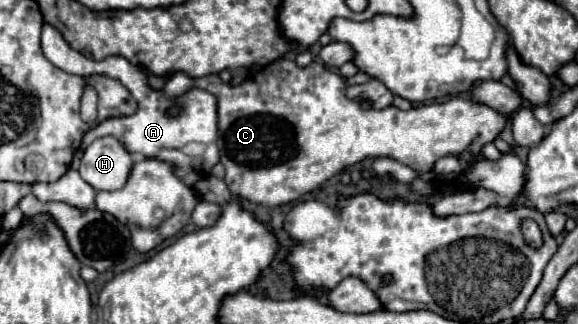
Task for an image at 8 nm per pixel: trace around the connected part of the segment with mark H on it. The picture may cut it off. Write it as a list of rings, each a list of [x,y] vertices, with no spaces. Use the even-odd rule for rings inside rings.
[[[113,136],[97,138],[83,154],[79,174],[99,190],[117,190],[125,184],[131,170],[131,156]]]

